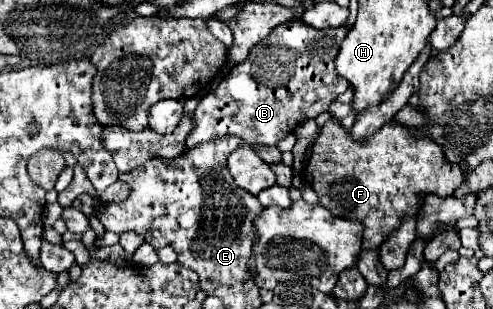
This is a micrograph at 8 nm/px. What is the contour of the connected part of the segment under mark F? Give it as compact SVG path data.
M330 118L318 134L304 168L304 176L310 188L318 194L320 204L326 206L334 216L360 220L364 224L364 248L378 248L390 236L390 232L400 226L400 220L404 216L416 216L426 194L450 196L464 180L460 166L454 166L452 162L446 162L446 158L442 158L442 146L430 142L430 138L418 136L418 130L412 126L390 120L382 126L382 130L358 142L336 118Z

